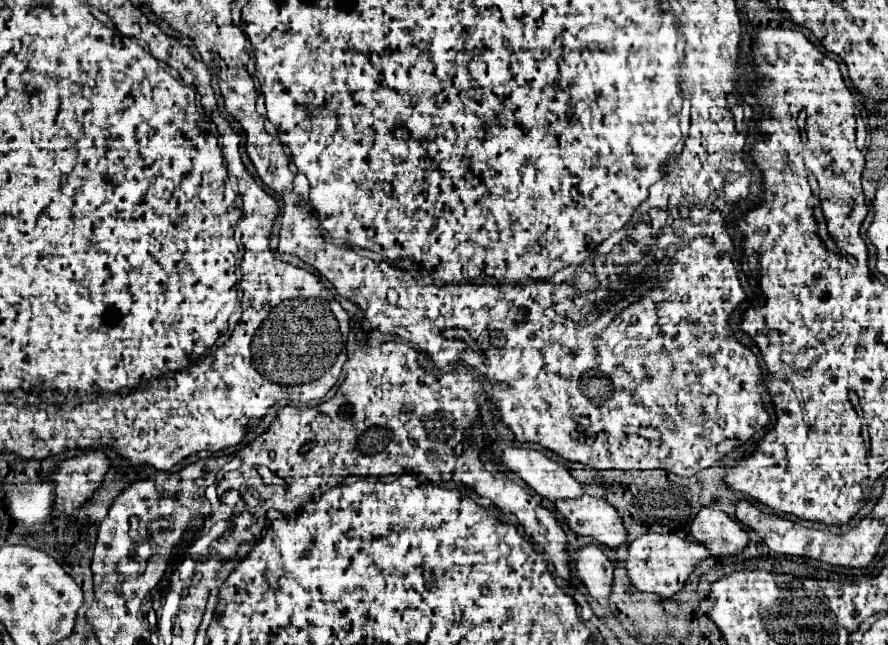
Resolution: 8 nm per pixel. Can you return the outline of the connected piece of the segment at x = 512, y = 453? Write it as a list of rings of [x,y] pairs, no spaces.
[[[507,446],[501,450],[501,460],[511,472],[515,472],[523,482],[527,482],[537,494],[549,500],[577,498],[583,494],[581,486],[567,472],[567,468],[555,464],[539,450]]]

